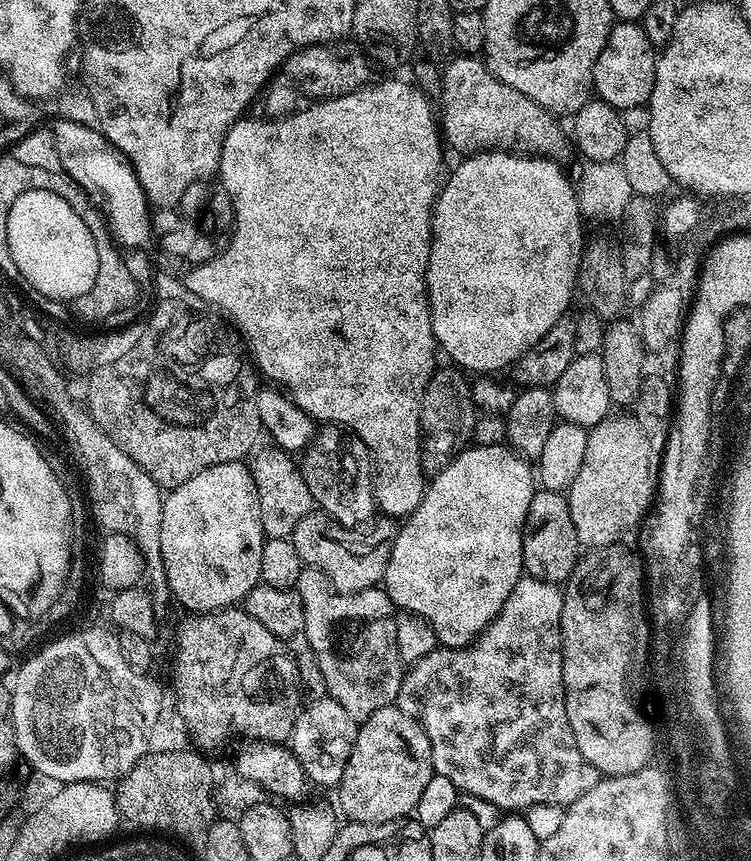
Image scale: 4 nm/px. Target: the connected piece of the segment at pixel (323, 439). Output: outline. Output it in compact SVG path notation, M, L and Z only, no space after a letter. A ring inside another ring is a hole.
M324 426L312 437L312 443L304 450L302 459L304 462L299 469L309 487L312 503L331 520L356 530L377 515L374 468L370 463L368 447L361 440L349 438L345 429L339 426Z

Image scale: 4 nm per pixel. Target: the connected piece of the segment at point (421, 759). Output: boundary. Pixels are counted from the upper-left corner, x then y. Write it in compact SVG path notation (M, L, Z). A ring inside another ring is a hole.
M395 706L374 710L357 727L354 750L338 785L339 811L358 824L385 824L415 813L426 782L434 775L426 730L410 714Z

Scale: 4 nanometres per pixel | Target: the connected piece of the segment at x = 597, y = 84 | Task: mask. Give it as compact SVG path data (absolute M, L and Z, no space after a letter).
M613 23L610 34L606 38L606 46L602 46L602 54L598 54L598 62L594 62L592 87L595 95L617 110L636 108L639 104L640 107L647 105L656 81L657 59L657 49L652 47L650 38L639 23Z

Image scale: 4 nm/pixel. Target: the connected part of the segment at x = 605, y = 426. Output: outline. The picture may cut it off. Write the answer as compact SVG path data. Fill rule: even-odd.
M609 415L607 419L598 422L596 425L587 429L588 437L586 438L586 454L582 458L582 466L578 469L578 478L574 478L574 482L569 486L566 493L568 497L568 505L570 506L570 518L574 518L574 530L578 534L581 545L585 549L591 550L594 548L609 548L612 544L619 544L625 538L624 535L628 531L635 529L637 525L643 521L650 505L654 500L654 493L656 490L656 482L658 479L657 469L654 467L654 458L652 462L652 444L648 441L646 433L640 429L640 424L636 420L631 420L628 416Z

